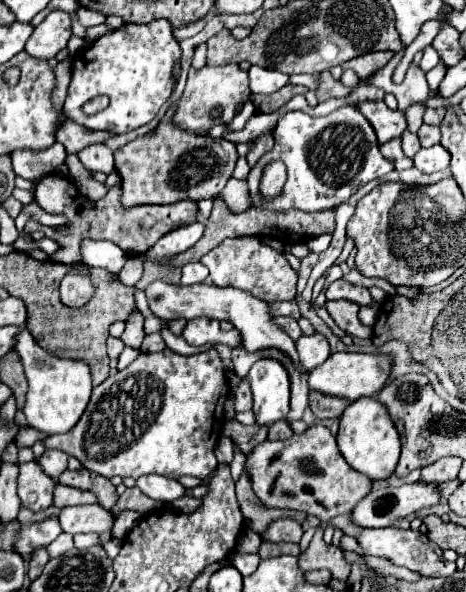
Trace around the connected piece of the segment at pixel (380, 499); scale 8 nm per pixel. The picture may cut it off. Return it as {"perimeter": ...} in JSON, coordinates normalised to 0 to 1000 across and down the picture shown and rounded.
{"perimeter":[[[888,814],[888,818],[867,818],[854,824],[811,824],[798,828],[790,838],[781,838],[760,861],[751,865],[751,878],[773,889],[773,892],[828,892],[828,889],[845,889],[854,878],[906,861],[906,858],[923,858],[931,851],[940,851],[944,834],[936,831],[936,818],[910,818],[910,814]]]}

